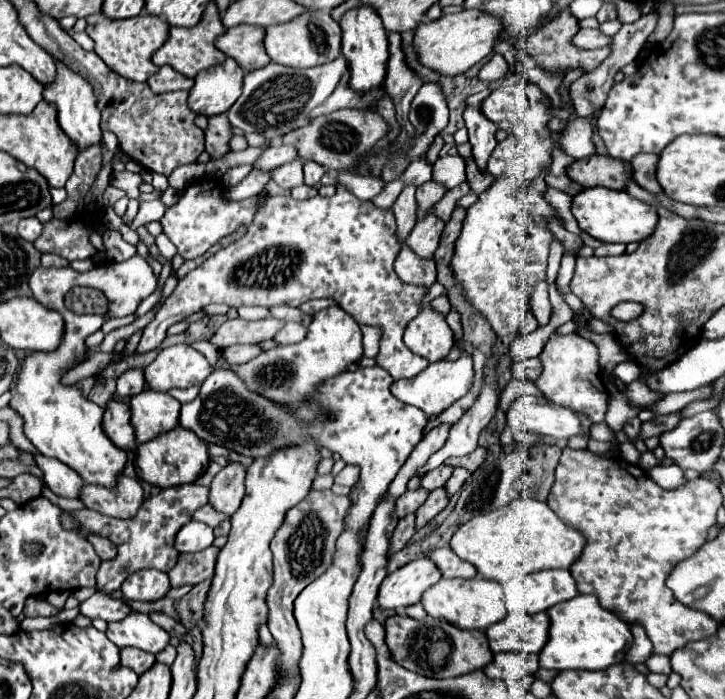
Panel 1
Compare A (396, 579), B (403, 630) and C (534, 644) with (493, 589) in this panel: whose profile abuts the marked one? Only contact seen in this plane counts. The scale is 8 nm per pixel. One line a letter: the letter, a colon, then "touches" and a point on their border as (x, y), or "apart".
A: touches (428, 588)
B: touches (453, 624)
C: touches (496, 622)

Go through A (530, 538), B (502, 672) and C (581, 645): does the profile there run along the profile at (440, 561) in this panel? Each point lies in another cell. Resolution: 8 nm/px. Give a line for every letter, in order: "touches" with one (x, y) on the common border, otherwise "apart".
A: touches (464, 559)
B: apart
C: apart

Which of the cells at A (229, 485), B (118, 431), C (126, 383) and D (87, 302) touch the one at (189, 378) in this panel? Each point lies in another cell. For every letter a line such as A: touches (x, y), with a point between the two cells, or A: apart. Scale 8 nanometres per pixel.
A: apart
B: apart
C: touches (143, 375)
D: apart

